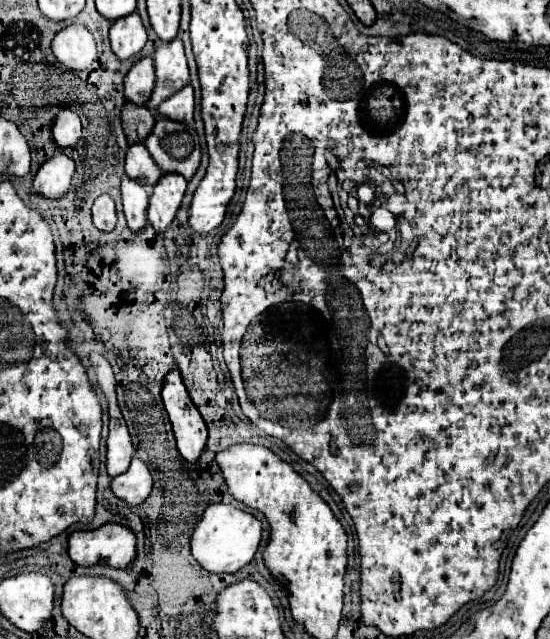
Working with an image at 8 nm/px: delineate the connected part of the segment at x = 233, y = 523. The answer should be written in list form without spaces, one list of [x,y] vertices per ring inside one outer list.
[[[214,503],[208,505],[208,509],[202,515],[202,521],[198,523],[198,527],[192,533],[192,555],[194,559],[210,573],[236,573],[240,571],[244,565],[248,565],[260,545],[262,539],[262,525],[260,521],[242,511],[236,509],[232,505],[224,505],[224,503]]]

